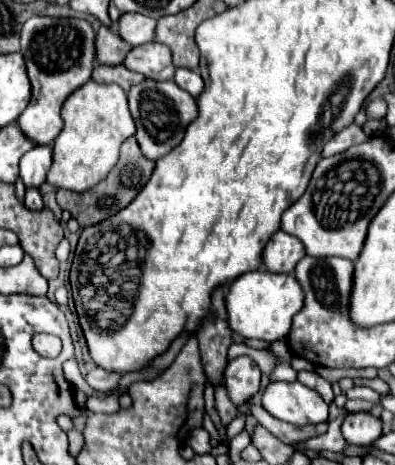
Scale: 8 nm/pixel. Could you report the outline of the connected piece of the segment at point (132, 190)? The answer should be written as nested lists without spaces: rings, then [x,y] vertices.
[[[128,137],[120,149],[120,159],[116,163],[116,167],[108,173],[108,177],[98,183],[96,187],[92,187],[90,191],[84,191],[84,193],[74,193],[74,191],[66,191],[66,189],[58,189],[56,193],[56,201],[62,209],[70,211],[72,217],[80,223],[80,229],[86,229],[86,227],[92,227],[104,219],[108,219],[108,215],[114,215],[118,213],[120,209],[128,207],[132,203],[132,199],[136,199],[136,195],[142,191],[142,187],[148,183],[152,171],[154,171],[154,161],[146,159],[142,153],[140,153],[140,147],[136,143],[134,137]]]

